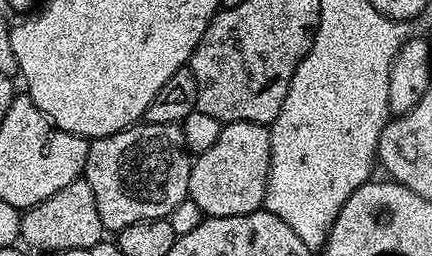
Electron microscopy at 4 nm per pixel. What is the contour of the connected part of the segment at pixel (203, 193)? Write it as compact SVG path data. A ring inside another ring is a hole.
M256 122L222 124L216 142L193 157L188 178L188 199L200 206L206 218L247 216L263 207L269 173L269 127Z

